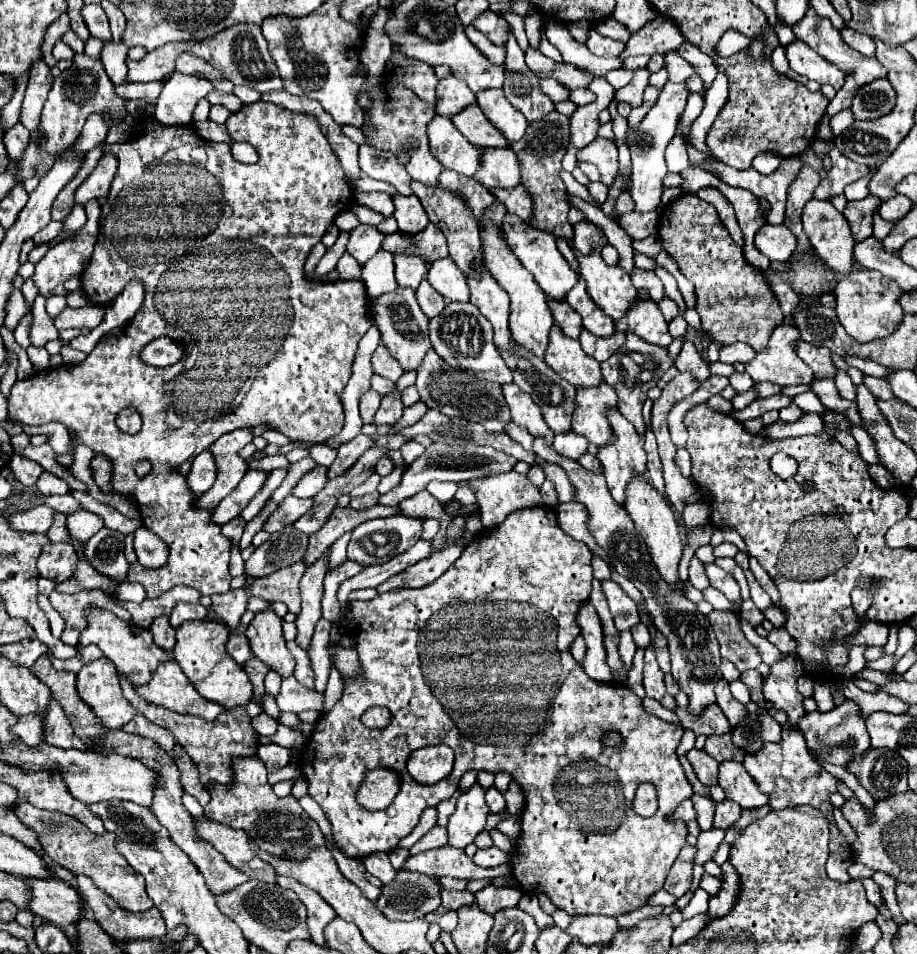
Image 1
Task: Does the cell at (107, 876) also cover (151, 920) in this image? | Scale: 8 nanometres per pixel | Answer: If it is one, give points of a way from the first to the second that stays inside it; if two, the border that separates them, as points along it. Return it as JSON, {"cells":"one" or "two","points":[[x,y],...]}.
{"cells":"two","points":[[75,876],[81,874],[88,876],[97,888],[100,888],[105,894],[112,896],[115,902],[126,911],[141,913],[148,911],[153,906]]}

